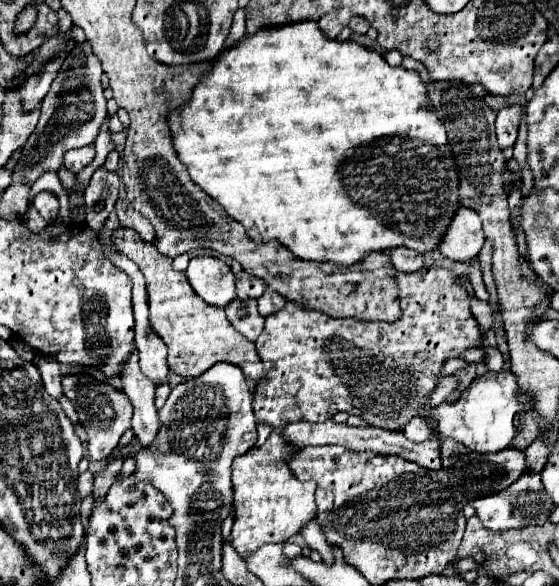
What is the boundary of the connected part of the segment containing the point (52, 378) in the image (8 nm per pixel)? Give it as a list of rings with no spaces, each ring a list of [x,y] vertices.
[[[39,354],[35,356],[35,368],[39,370],[43,378],[45,390],[53,398],[59,398],[61,396],[61,372],[59,372],[59,364],[55,362],[55,358],[51,358],[49,354]]]

